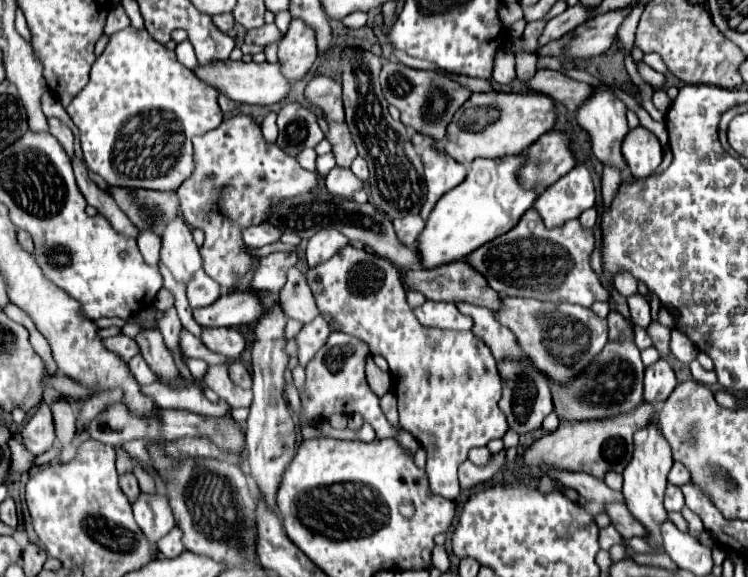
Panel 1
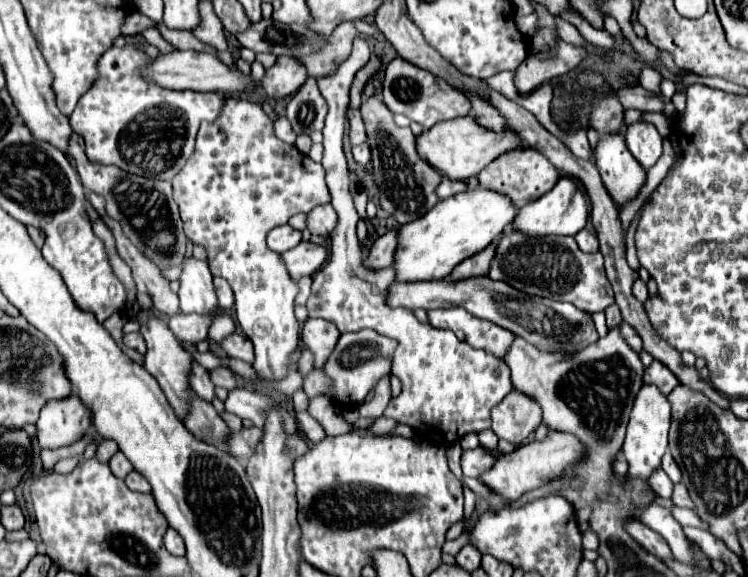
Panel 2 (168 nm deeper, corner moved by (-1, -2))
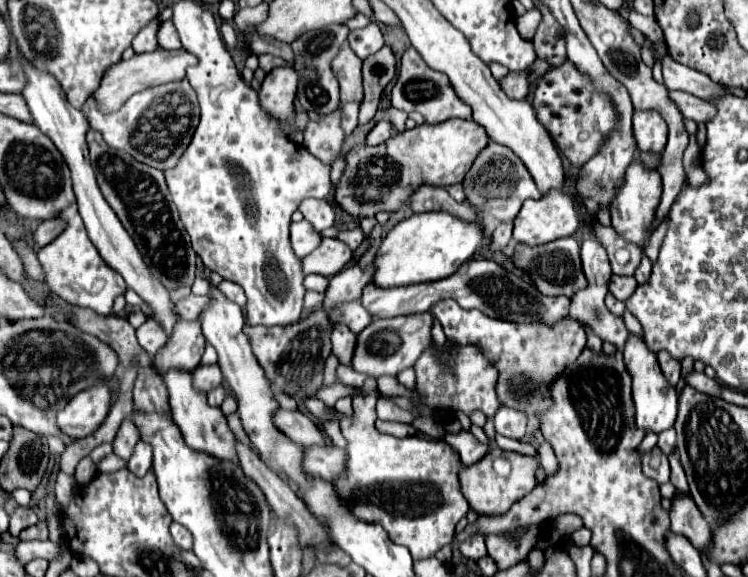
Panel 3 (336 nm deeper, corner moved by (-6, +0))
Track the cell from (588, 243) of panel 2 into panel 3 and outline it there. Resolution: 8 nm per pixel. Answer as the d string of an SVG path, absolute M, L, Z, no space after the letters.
M592 237L588 241L582 243L582 249L580 249L580 259L582 259L582 271L586 275L586 289L582 291L576 291L574 297L570 299L570 317L578 323L582 323L584 327L588 327L594 335L598 335L602 341L608 341L612 345L616 345L618 349L624 347L624 341L628 337L628 329L622 321L622 317L618 315L612 315L608 311L608 307L604 305L604 297L608 293L608 283L610 283L610 277L612 277L612 269L610 269L610 263L608 263L608 255L604 251L604 247Z

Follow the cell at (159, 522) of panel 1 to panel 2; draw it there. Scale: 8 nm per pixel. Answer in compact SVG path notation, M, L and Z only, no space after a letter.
M129 473L129 477L125 479L125 483L127 483L127 487L129 489L133 489L133 491L139 491L139 493L151 493L151 487L147 485L147 481L139 475L139 473Z

